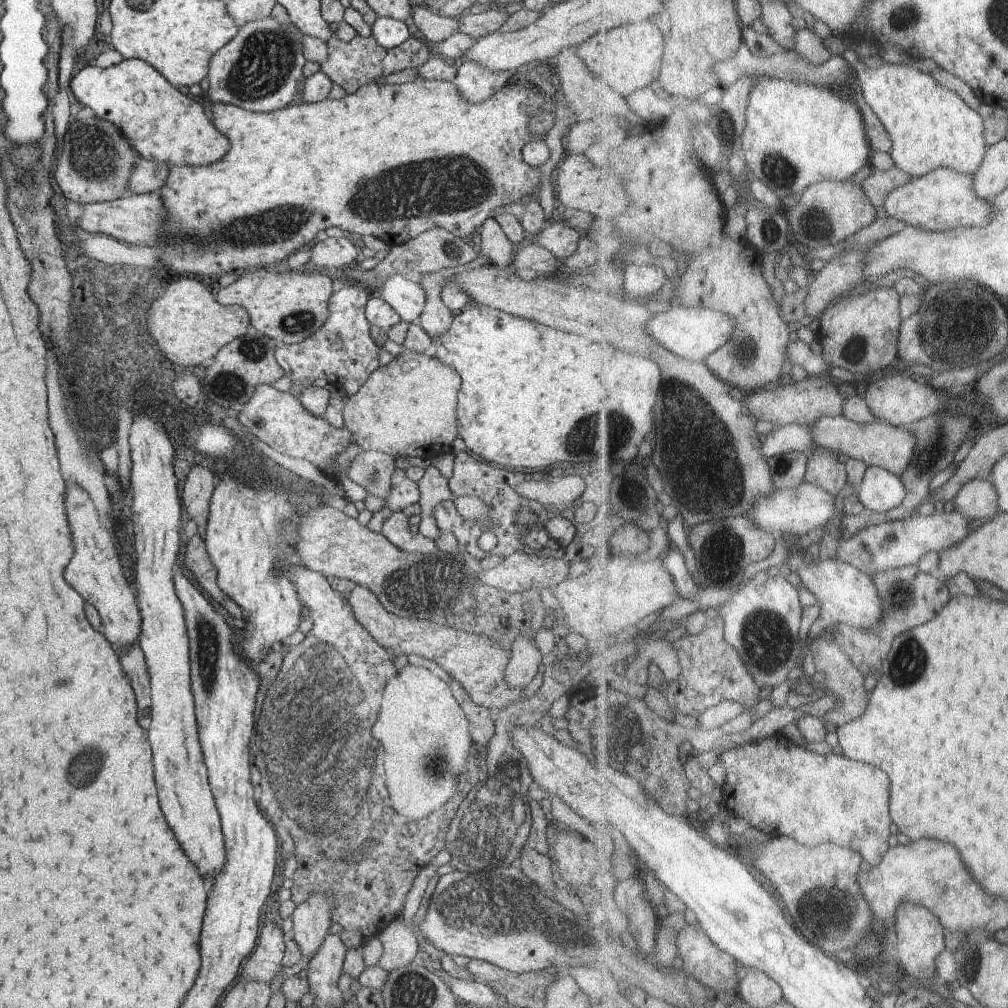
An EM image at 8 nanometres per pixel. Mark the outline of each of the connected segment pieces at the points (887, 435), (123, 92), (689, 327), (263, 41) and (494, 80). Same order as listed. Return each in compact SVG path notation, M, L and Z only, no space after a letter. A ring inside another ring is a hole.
M826 415L811 427L818 448L823 447L834 453L844 452L850 457L866 461L869 465L880 465L899 475L903 475L912 466L918 450L918 434L911 427L896 426L888 420L866 424L852 420L846 415Z
M123 59L105 69L88 66L71 80L75 99L88 106L96 118L114 124L140 157L198 168L222 160L230 150L230 140L206 116L202 104L182 94L142 59Z
M682 307L680 310L674 308L654 316L648 324L648 332L656 336L666 348L670 348L680 356L686 356L692 360L706 360L708 356L716 354L734 338L736 326L738 326L736 316L726 316L724 312L710 310L710 308Z
M272 16L264 20L248 22L239 27L238 34L228 41L210 58L208 64L209 89L205 93L216 104L227 104L242 108L242 110L269 113L284 110L294 100L298 89L298 81L304 77L302 68L307 60L302 50L304 34L291 23L279 23Z
M462 59L452 82L466 102L482 102L508 85L513 73L510 70L496 72L486 66L480 66L478 62Z

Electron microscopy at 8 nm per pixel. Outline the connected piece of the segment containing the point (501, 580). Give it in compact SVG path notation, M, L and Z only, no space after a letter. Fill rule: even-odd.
M532 551L532 554L516 552L505 557L500 565L483 570L480 580L485 585L504 592L522 592L540 586L556 586L571 575L572 567L564 560L550 558L550 552Z

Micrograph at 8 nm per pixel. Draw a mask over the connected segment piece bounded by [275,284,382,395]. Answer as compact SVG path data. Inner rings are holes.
M348 285L338 292L330 296L328 300L328 320L324 322L312 336L308 336L304 342L298 344L280 344L276 349L275 358L277 363L282 367L286 378L290 378L292 383L304 382L304 380L318 380L318 378L325 378L329 382L331 389L343 389L348 395L353 395L358 392L358 389L364 384L365 380L374 370L381 364L378 360L379 354L382 351L374 343L370 337L370 323L366 320L365 306L368 302L371 293L365 288L357 285Z

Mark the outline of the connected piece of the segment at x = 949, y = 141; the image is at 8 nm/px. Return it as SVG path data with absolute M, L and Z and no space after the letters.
M884 61L882 66L876 68L861 62L858 74L865 100L876 110L894 138L896 146L893 154L898 167L919 178L942 167L954 168L966 174L977 174L984 166L990 148L986 136L987 119L978 110L974 110L960 94L940 84L931 72L919 70L912 64L906 66L904 63Z

